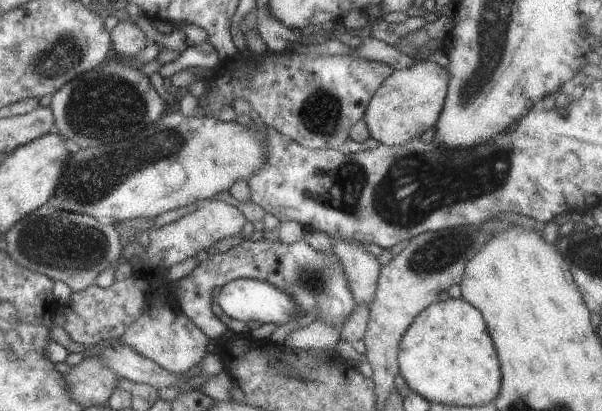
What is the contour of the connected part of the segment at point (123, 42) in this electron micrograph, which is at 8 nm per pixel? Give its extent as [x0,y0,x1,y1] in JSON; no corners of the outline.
[110,21,150,58]

